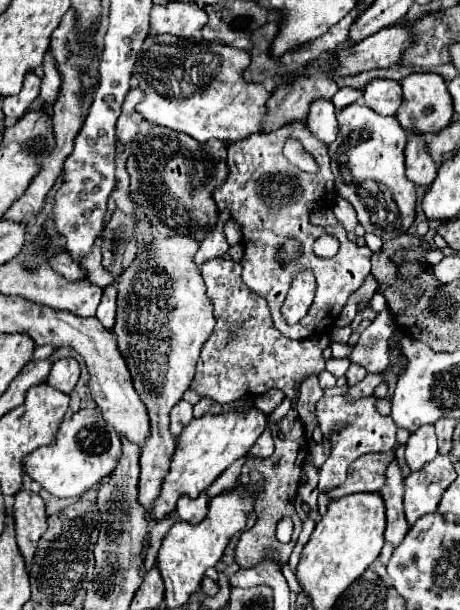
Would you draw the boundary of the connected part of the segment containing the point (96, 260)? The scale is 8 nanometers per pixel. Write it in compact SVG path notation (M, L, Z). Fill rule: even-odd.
M98 245L92 249L92 257L86 257L86 259L80 261L80 269L86 273L88 281L92 281L100 287L104 287L108 283L114 283L112 275L102 267L102 251L100 251Z

